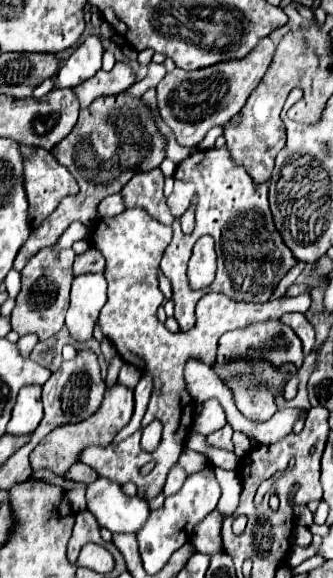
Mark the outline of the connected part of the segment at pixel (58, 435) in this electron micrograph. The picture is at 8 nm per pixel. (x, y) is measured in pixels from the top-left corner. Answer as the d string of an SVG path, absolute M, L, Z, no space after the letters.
M114 385L110 391L106 391L104 395L104 401L100 405L100 409L80 421L80 423L74 423L74 425L64 425L64 427L56 427L52 429L52 433L48 433L36 447L34 451L30 453L30 467L32 471L38 471L38 469L50 469L50 471L56 471L58 477L64 477L66 471L78 463L80 459L80 453L90 447L90 445L100 445L100 443L110 443L112 437L130 421L134 410L134 395L133 390L124 387L124 385Z

